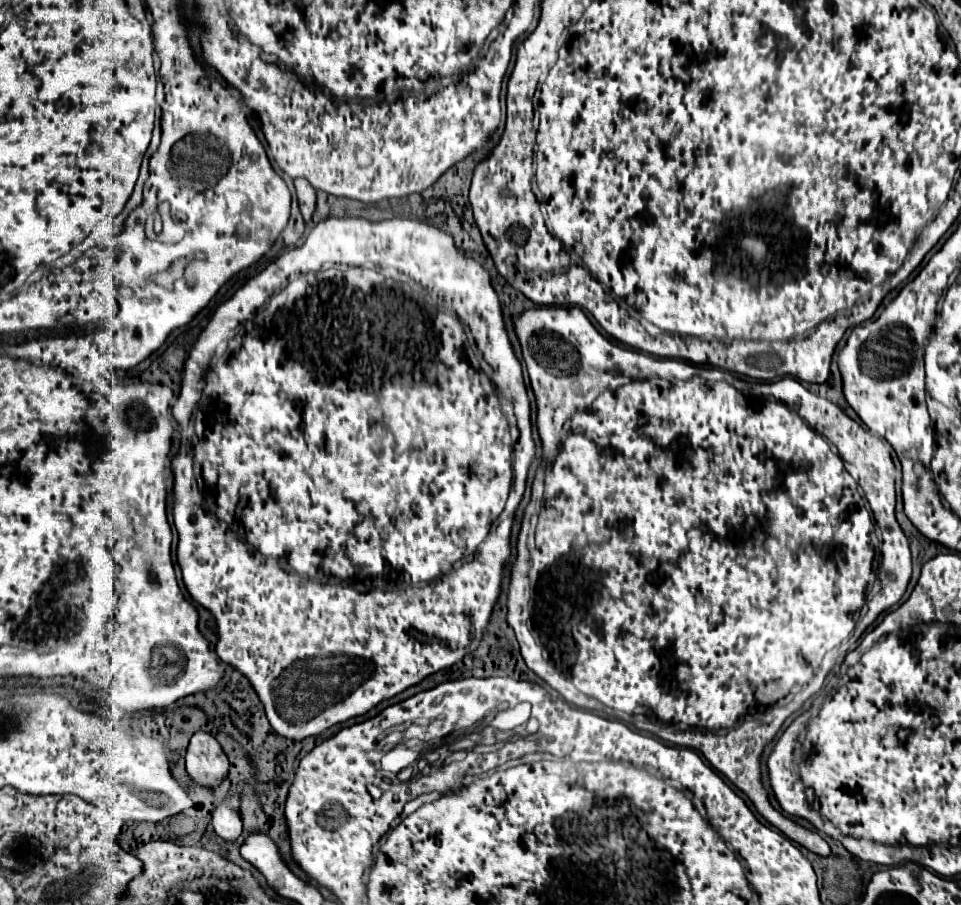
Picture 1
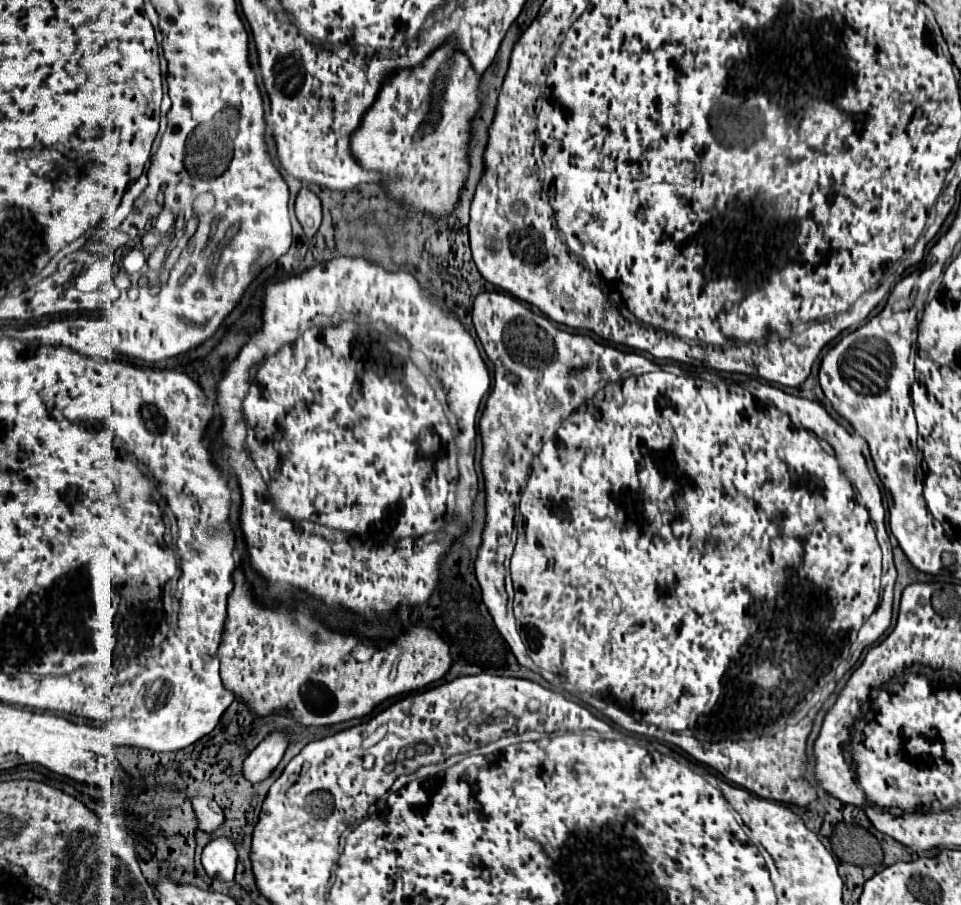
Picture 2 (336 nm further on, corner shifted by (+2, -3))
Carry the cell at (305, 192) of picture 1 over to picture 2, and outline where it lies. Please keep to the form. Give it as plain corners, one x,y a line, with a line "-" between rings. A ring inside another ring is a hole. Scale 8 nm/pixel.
302,187
296,197
296,217
306,237
312,239
312,235
318,231
322,221
322,207
320,207
320,199
308,187

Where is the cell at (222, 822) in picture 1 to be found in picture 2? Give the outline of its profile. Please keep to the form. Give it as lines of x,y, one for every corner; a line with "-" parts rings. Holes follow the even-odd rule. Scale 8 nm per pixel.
220,835
208,841
202,851
202,865
210,877
220,877
222,881
234,879
234,869
238,861
236,843
232,837

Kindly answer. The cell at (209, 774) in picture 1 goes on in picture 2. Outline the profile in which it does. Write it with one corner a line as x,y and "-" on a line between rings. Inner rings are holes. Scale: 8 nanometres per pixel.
198,795
198,797
194,797
192,805
194,805
196,817
198,817
198,825
200,825
202,831
212,833
212,831
216,831
222,825
224,813
222,813
222,809
218,807
216,801
210,801
208,797

